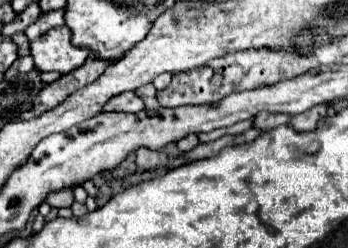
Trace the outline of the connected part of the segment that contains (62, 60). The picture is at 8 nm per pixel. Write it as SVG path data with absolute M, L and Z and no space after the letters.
M64 25L52 29L50 35L42 35L40 39L32 41L30 55L34 57L34 67L42 73L58 71L60 75L80 67L90 51L84 47L72 47L70 35L70 29Z

